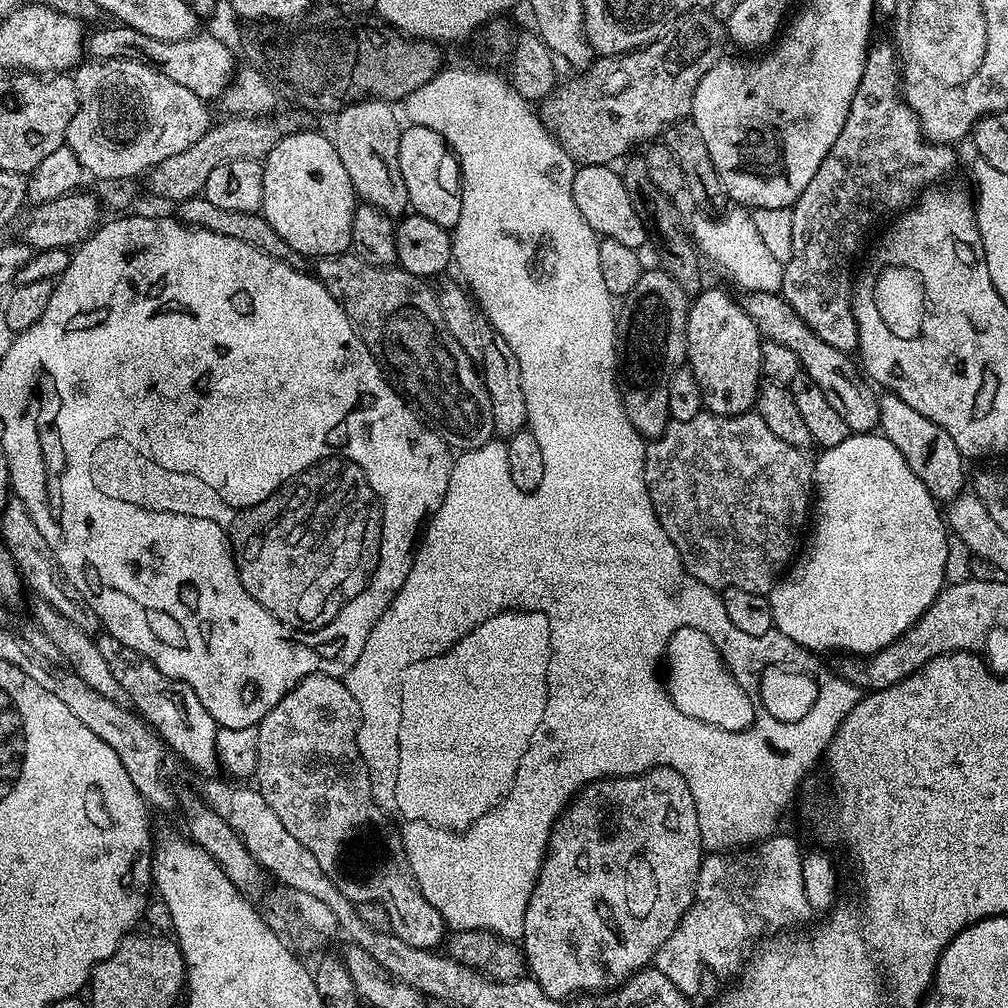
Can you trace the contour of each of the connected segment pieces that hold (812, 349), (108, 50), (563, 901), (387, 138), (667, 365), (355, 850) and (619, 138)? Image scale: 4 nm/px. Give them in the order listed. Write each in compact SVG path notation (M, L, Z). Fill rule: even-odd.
M753 292L747 299L742 304L744 311L755 322L761 337L782 342L782 346L790 346L790 350L798 354L803 375L818 382L818 390L826 394L826 402L830 402L830 406L834 406L834 411L842 417L842 422L846 422L849 433L875 433L880 426L880 396L862 375L857 361L851 355L834 350L834 346L822 342L822 338L818 338L818 334L814 334L814 330L810 330L810 326L806 326L806 322L796 316L792 307L784 301L783 295Z
M115 26L116 28L104 28L94 36L89 35L86 40L86 52L93 61L101 60L137 60L143 64L150 64L157 68L170 82L178 82L178 86L186 86L190 94L198 94L198 98L205 102L219 101L228 91L234 80L234 68L232 72L232 52L216 36L203 36L197 34L188 37L187 40L155 40L138 30L127 26Z
M655 768L636 776L636 792L640 792L640 788L648 788L648 792L660 792L660 796L668 792L668 840L660 840L660 848L668 848L668 852L660 852L658 865L648 860L650 854L656 852L648 852L642 848L644 838L630 838L642 830L626 830L626 834L622 834L622 828L616 826L616 816L612 814L614 806L606 804L604 796L596 792L596 788L604 790L606 784L614 784L614 777L583 785L563 810L552 830L535 890L523 907L522 951L526 957L527 971L531 979L535 980L538 986L542 986L544 993L555 1000L567 1001L578 993L588 994L619 987L655 957L656 951L666 942L666 938L670 938L670 934L674 934L674 930L680 925L681 918L692 905L692 898L696 894L695 882L700 875L702 845L698 810L695 809L694 795L690 792L686 778L678 774L678 770L657 772ZM588 794L592 794L590 808L594 822L602 822L594 824L592 830L580 826L584 810L590 808L578 806L582 806L580 802L582 798L586 800ZM648 908L658 908L658 919L654 916L648 919Z
M358 100L340 109L336 120L334 143L346 174L354 186L357 197L363 203L382 210L393 218L400 218L409 211L406 182L402 182L402 170L398 162L401 125L396 125L393 105L386 100Z
M645 270L638 286L623 297L616 317L616 347L622 360L624 409L639 436L655 438L670 423L668 379L685 363L688 354L690 297L663 270Z
M308 676L298 681L260 721L258 766L254 777L270 810L282 818L282 826L318 858L324 873L355 905L383 903L388 900L388 892L392 892L391 897L396 896L396 872L384 864L384 848L380 848L381 840L376 836L382 821L376 817L378 805L372 796L368 767L360 753L360 735L360 707L347 683L335 676ZM356 864L360 864L364 872L356 872Z
M711 11L688 12L644 48L623 56L600 56L586 80L569 88L557 87L539 101L540 121L569 154L585 152L589 164L619 161L635 144L655 141L660 125L692 108L698 82L706 78L708 66L725 50L725 25Z

